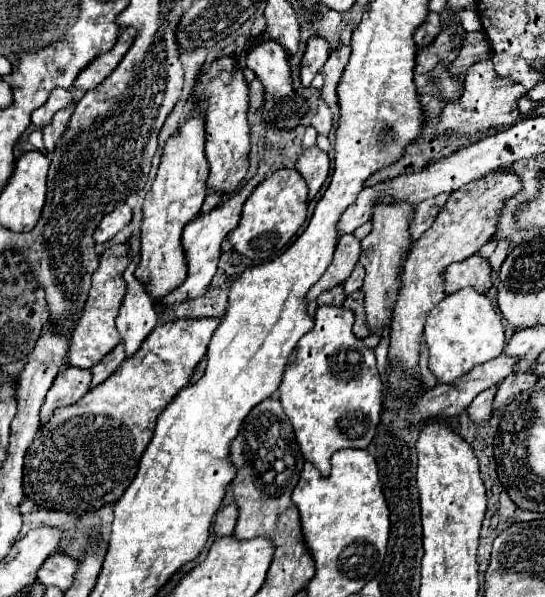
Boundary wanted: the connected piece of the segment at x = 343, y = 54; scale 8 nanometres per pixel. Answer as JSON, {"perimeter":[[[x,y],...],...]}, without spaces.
{"perimeter":[[[341,43],[337,49],[333,49],[333,51],[329,53],[329,59],[327,59],[325,67],[323,67],[325,85],[323,85],[323,89],[321,89],[321,95],[323,95],[323,99],[329,103],[331,109],[337,109],[337,107],[335,107],[335,89],[337,89],[337,83],[339,83],[339,79],[341,79],[341,75],[343,75],[343,69],[345,69],[345,65],[347,65],[347,61],[349,61],[349,53],[351,53],[349,45],[343,45],[343,43]]]}

